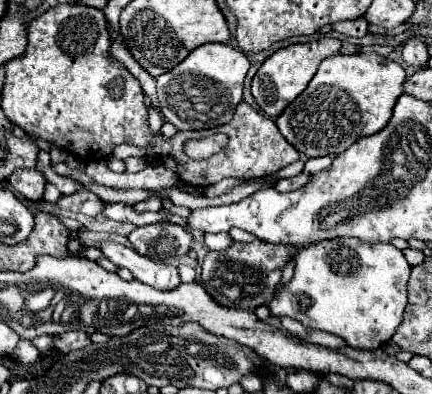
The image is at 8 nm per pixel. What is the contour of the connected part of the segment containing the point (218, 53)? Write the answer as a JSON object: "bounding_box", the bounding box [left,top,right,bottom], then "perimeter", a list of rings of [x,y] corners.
{"bounding_box":[156,43,248,129],"perimeter":[[[206,43],[194,49],[172,71],[156,77],[162,115],[176,129],[210,129],[226,125],[242,99],[242,83],[248,67],[248,59],[230,45]]]}

